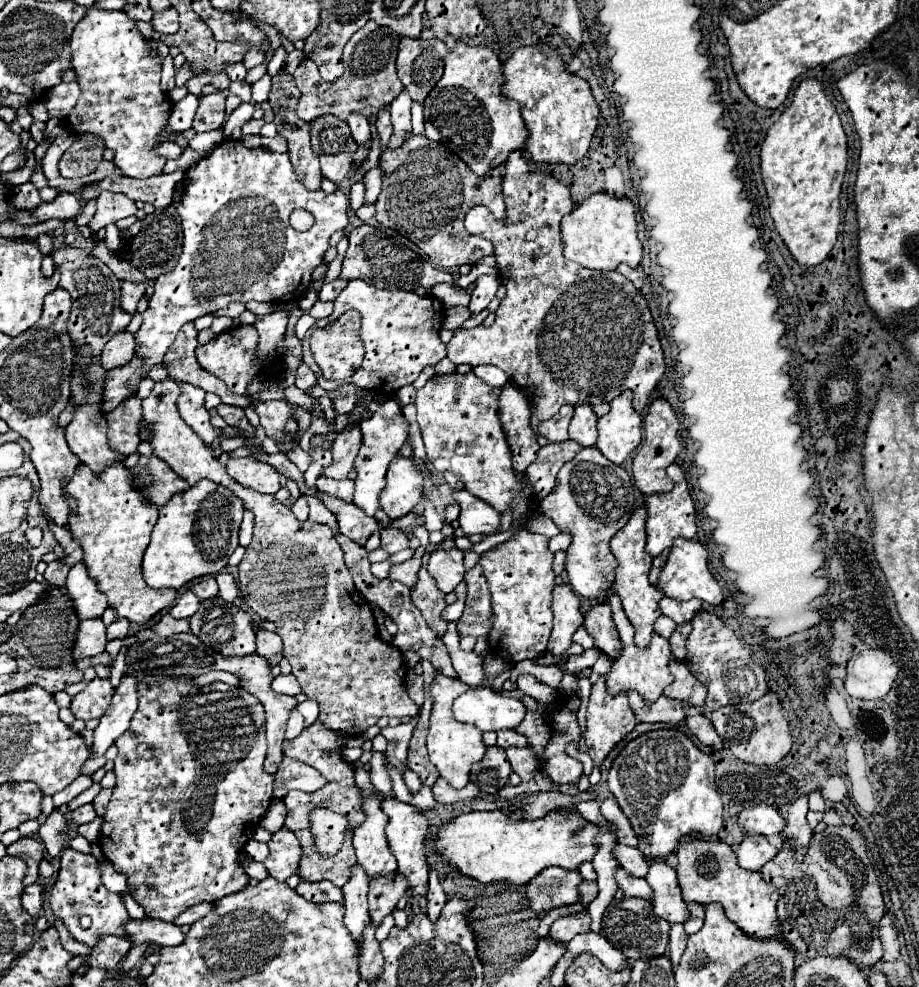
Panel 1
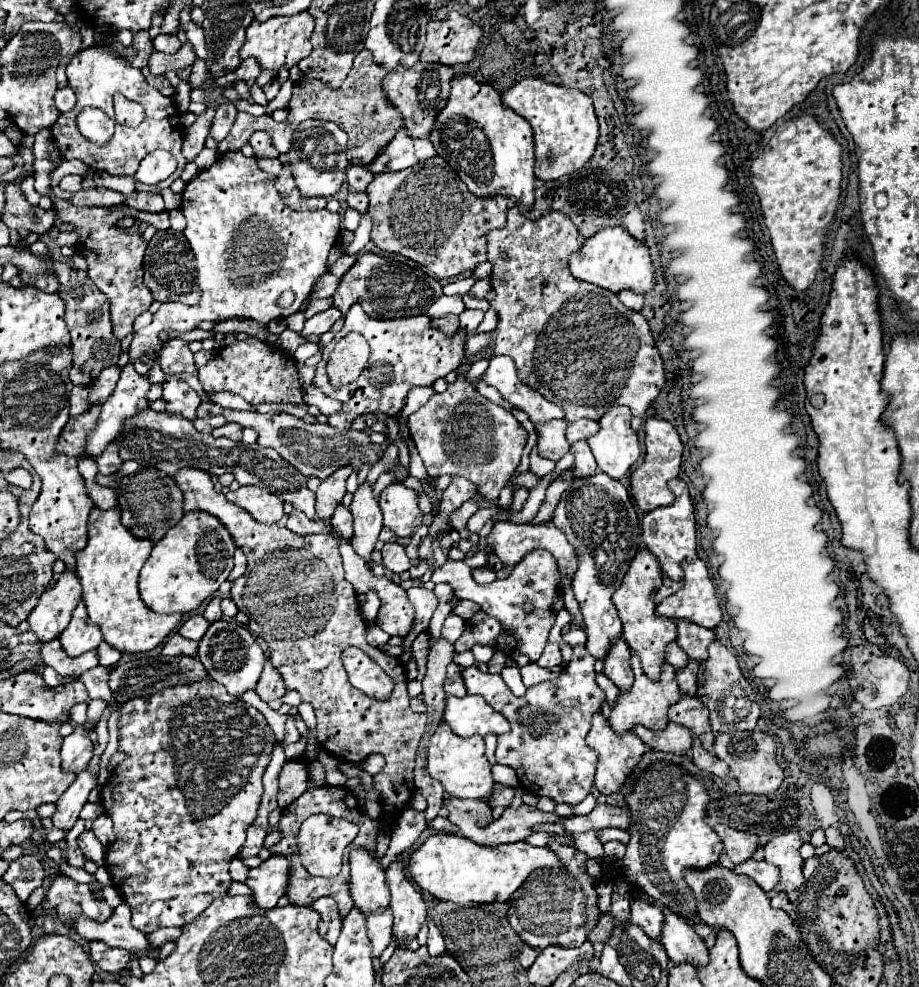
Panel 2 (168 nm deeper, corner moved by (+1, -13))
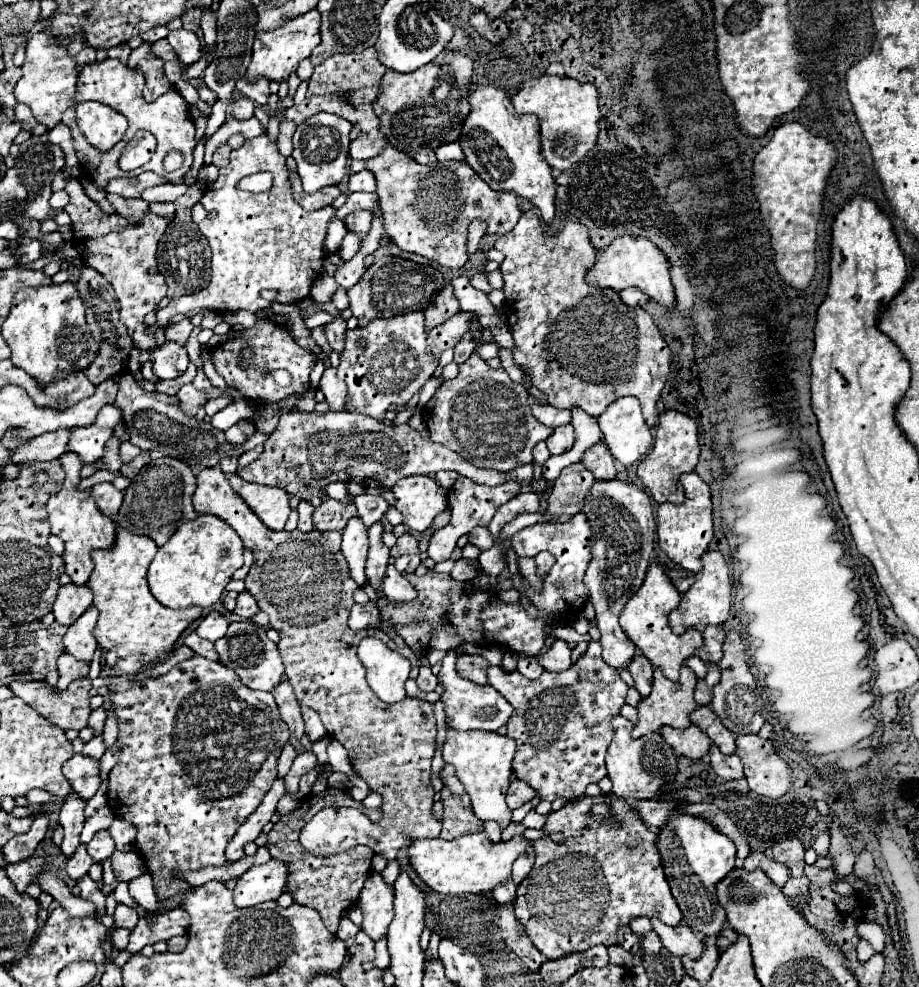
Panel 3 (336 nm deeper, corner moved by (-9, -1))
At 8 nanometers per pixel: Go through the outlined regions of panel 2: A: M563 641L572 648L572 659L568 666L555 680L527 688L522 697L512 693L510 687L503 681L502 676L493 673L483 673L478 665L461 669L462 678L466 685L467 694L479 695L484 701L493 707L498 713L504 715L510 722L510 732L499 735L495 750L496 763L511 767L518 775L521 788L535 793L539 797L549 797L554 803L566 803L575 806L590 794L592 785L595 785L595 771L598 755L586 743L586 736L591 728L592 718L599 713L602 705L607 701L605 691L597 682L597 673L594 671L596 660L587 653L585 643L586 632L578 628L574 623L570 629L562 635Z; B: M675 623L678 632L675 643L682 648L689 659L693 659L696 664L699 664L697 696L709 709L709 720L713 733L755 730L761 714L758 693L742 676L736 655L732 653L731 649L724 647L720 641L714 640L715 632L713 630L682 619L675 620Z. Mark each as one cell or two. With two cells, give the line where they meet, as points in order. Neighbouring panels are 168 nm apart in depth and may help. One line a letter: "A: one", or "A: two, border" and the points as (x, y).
A: one
B: two, border (714, 640), (707, 647), (708, 655), (699, 664)

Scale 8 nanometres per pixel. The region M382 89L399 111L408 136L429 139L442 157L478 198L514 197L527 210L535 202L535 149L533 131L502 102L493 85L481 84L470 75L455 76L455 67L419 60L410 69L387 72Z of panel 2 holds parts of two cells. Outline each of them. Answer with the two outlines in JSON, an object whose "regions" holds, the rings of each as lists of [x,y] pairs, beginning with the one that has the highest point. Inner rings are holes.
{"regions":[[[[419,60],[410,69],[400,68],[387,72],[382,81],[382,89],[388,102],[399,111],[408,136],[415,139],[429,139],[435,128],[435,116],[444,109],[450,97],[451,81],[455,67],[440,63],[423,63]]],[[[470,75],[454,76],[451,81],[450,97],[444,109],[435,116],[435,128],[430,134],[430,142],[436,148],[437,156],[442,157],[467,185],[470,193],[478,198],[498,195],[514,197],[527,210],[533,209],[535,202],[534,181],[535,149],[533,131],[523,119],[502,102],[501,93],[493,85],[481,84]]]]}

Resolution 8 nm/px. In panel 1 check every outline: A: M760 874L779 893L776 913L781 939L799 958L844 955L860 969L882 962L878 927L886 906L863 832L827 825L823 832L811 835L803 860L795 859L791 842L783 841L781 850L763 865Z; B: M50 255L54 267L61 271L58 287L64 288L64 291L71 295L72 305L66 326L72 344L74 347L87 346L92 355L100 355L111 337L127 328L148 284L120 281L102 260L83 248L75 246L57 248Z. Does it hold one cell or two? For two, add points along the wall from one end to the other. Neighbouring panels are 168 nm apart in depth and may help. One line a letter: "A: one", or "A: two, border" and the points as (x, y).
A: one
B: two, border (122, 281), (119, 288), (120, 307), (130, 315)

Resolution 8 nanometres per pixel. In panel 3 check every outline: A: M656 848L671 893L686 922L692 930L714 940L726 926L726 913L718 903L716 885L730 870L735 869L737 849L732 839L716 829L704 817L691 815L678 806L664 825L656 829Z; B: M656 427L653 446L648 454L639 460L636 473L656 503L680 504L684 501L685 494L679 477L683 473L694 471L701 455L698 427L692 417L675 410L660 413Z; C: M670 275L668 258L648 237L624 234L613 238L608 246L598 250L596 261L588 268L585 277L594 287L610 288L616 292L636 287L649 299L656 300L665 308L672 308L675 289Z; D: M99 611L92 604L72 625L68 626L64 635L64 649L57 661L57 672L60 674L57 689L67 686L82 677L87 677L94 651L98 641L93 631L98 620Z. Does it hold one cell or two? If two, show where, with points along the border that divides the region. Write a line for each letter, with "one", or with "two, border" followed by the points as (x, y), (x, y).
A: one
B: one
C: one
D: two, border (64, 652), (69, 652), (81, 660), (86, 660), (90, 663)

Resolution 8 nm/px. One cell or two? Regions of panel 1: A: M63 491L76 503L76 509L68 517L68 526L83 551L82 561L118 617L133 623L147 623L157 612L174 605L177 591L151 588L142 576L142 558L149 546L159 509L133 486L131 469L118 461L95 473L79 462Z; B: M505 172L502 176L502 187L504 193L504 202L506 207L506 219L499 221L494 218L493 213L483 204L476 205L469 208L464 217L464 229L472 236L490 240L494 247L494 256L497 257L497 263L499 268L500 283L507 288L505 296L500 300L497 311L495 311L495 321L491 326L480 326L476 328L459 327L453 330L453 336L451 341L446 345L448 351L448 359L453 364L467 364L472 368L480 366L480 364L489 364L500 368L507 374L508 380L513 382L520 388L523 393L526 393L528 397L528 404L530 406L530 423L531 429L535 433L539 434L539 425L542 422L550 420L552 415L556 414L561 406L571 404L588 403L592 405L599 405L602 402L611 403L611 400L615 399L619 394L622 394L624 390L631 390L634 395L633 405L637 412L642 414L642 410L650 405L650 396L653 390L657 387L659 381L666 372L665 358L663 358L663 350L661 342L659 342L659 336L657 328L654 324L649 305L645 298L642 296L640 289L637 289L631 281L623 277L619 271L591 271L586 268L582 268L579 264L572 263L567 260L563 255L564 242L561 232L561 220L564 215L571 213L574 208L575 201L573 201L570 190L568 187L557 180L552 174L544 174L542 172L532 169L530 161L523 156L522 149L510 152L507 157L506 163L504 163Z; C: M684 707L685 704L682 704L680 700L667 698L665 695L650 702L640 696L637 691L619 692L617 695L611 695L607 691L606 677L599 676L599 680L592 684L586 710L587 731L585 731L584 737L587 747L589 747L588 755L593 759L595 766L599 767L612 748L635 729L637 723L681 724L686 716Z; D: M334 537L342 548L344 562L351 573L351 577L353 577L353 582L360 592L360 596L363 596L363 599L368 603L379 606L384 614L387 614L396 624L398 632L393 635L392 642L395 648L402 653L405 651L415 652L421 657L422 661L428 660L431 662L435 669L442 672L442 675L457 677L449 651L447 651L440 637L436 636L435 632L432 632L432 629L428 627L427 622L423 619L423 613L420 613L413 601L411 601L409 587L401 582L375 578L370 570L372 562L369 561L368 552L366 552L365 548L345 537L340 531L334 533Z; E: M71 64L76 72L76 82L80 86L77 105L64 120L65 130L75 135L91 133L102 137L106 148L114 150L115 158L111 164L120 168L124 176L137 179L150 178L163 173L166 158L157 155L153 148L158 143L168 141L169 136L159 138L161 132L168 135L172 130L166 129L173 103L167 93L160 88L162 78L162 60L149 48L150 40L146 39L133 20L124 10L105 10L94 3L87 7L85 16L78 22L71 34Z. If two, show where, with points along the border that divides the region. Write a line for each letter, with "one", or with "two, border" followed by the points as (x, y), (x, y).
A: one
B: one
C: two, border (627, 693), (628, 706), (638, 722)
D: one
E: one

